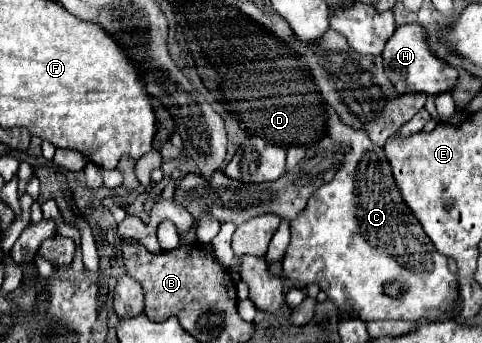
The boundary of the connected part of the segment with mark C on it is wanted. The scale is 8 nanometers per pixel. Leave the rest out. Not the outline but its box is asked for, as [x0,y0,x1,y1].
[283,107,461,323]

